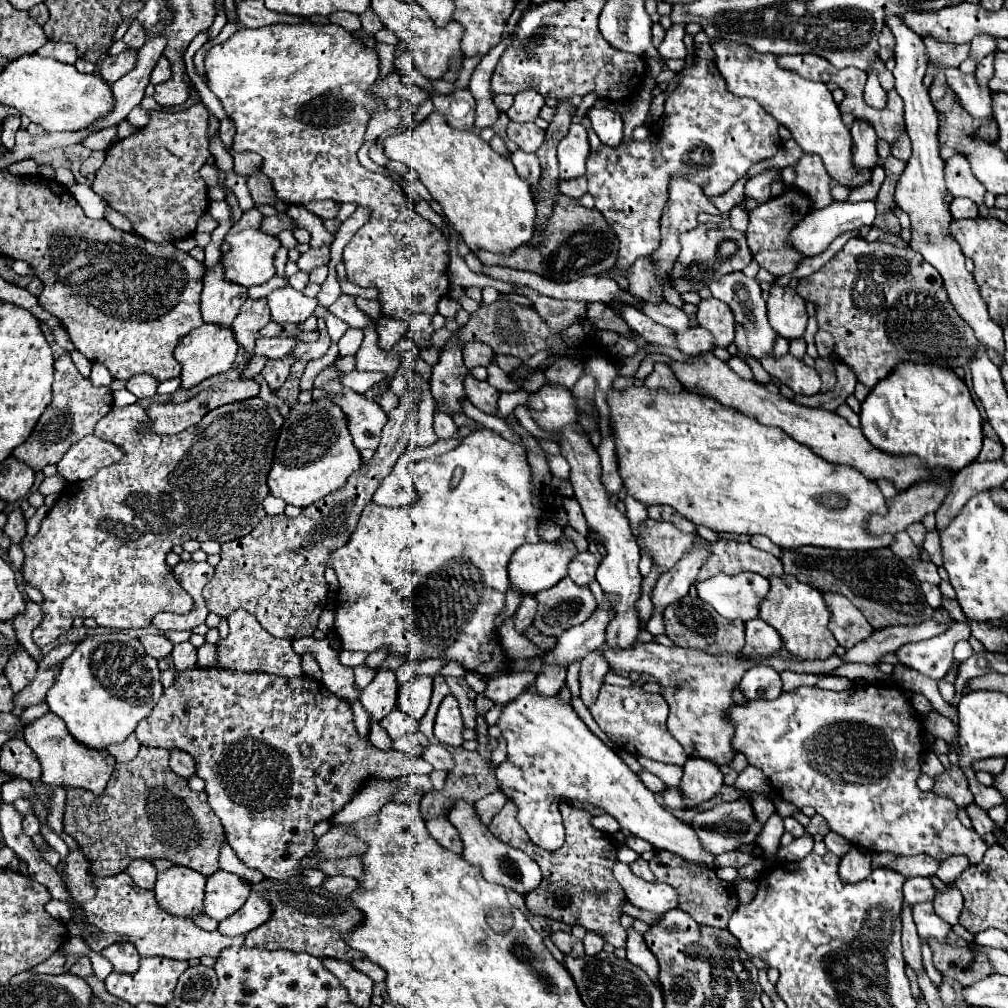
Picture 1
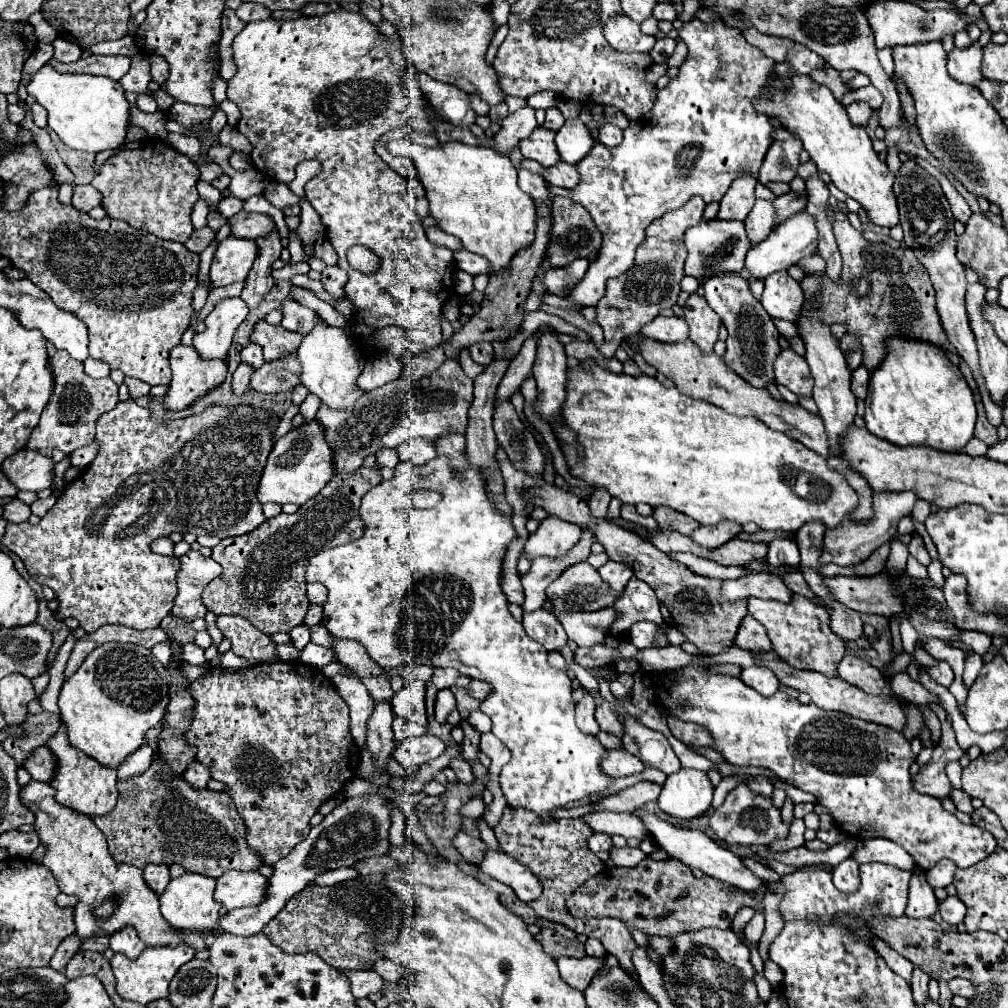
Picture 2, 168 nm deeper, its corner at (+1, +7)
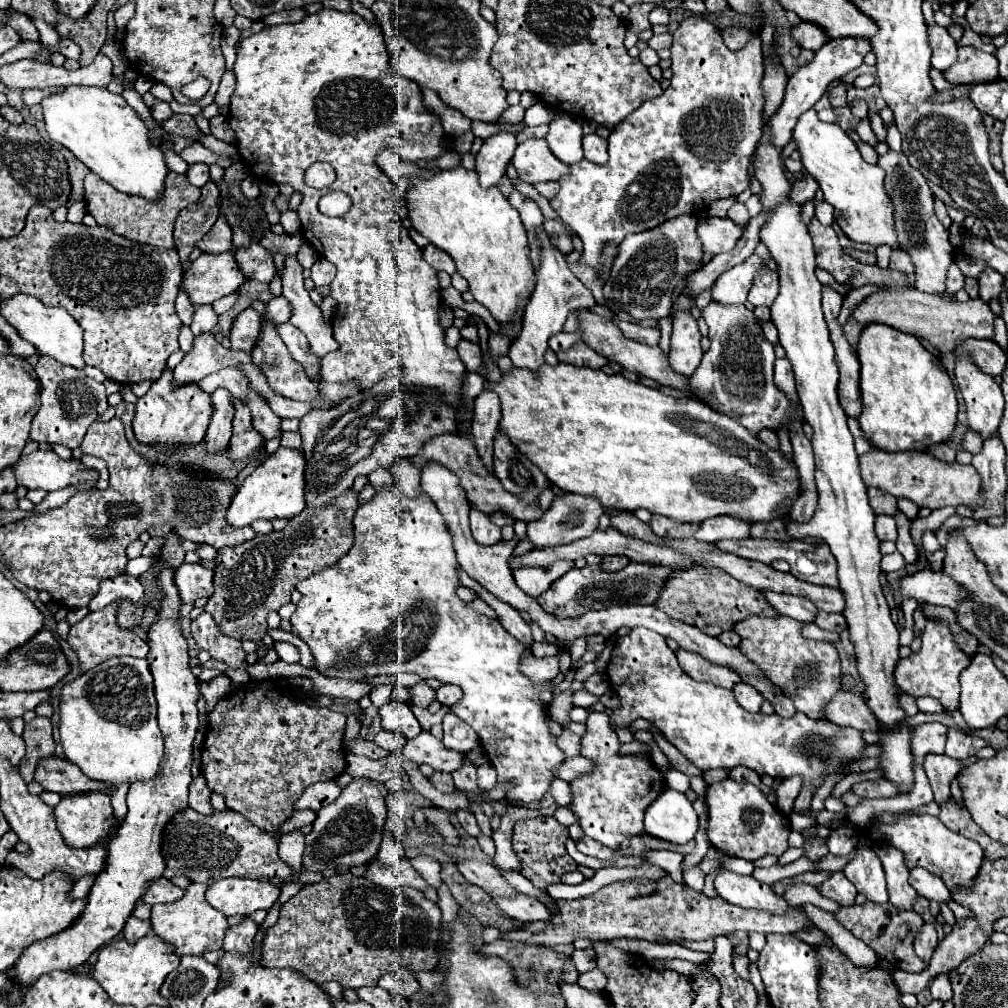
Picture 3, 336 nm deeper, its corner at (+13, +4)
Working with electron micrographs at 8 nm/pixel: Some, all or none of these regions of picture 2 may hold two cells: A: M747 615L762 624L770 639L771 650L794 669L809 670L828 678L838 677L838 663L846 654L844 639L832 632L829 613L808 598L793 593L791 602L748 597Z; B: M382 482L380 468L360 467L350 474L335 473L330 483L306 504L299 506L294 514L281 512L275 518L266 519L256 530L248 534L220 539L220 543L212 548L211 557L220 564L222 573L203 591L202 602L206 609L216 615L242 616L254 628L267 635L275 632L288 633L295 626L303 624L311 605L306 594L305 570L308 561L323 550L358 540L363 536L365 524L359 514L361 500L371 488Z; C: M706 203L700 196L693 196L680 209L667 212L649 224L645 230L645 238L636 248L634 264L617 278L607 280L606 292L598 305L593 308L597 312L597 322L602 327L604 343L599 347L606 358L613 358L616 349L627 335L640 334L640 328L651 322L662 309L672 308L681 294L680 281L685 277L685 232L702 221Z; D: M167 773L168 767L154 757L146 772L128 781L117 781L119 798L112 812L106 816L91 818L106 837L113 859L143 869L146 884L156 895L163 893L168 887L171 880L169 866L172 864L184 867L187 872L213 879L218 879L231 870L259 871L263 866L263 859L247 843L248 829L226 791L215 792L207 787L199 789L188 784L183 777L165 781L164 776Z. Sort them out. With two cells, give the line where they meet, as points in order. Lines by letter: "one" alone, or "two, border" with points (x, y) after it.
A: one
B: one
C: one
D: two, border (168, 867), (164, 863), (148, 863), (142, 868)

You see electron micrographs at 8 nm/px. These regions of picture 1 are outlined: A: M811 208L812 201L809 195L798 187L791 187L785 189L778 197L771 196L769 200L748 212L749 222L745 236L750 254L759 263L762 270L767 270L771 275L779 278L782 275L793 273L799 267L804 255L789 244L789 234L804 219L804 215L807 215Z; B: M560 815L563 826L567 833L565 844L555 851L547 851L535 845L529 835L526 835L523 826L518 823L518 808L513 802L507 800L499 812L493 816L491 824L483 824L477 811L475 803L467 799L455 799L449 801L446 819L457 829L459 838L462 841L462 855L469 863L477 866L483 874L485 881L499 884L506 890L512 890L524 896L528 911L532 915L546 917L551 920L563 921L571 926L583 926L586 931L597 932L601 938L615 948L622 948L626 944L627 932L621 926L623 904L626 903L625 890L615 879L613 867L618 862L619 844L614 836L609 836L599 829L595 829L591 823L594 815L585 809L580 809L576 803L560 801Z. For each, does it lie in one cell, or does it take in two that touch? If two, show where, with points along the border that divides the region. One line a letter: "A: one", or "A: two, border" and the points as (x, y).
A: one
B: two, border (488, 826), (498, 838), (525, 852), (536, 862), (541, 879), (532, 890), (523, 895)

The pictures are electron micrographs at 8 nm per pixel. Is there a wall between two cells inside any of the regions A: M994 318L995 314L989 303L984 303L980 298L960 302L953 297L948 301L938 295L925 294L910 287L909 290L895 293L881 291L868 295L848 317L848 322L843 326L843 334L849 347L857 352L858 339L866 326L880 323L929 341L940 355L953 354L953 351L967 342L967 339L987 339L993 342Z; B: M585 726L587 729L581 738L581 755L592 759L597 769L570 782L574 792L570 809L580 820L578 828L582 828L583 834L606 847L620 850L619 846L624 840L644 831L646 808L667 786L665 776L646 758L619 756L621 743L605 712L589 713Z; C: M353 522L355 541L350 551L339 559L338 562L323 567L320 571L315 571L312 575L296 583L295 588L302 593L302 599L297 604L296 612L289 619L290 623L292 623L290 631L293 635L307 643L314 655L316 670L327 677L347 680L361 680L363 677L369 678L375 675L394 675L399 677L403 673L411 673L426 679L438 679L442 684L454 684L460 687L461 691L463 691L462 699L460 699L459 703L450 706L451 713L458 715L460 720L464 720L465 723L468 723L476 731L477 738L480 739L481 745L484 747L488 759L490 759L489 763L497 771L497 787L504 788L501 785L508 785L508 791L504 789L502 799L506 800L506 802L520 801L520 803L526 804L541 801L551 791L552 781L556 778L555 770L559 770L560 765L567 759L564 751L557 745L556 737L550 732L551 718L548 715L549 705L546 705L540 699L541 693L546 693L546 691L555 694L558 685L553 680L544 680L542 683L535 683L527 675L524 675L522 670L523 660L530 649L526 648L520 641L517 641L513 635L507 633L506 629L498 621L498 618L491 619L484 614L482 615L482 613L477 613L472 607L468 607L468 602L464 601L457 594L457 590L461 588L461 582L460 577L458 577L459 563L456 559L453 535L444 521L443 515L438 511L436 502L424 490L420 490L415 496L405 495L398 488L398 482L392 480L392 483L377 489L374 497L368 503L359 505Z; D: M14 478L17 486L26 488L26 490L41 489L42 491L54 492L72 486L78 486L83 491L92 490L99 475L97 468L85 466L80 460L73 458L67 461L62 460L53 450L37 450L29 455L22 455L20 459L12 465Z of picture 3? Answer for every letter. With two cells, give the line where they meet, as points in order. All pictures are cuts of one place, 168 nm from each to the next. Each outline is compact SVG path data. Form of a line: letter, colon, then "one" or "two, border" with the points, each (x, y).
A: one
B: one
C: one
D: one

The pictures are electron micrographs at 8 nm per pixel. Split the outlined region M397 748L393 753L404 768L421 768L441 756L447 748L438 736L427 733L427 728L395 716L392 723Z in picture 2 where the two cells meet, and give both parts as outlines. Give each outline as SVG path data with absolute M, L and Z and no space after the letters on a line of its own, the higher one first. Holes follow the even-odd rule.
M395 716L392 728L395 743L404 742L404 740L427 734L427 728L424 728L424 726L419 726L419 724L415 724L399 716Z
M423 734L404 742L397 743L397 748L393 753L395 760L398 760L404 768L421 768L426 763L441 756L447 748L445 742L438 736Z

